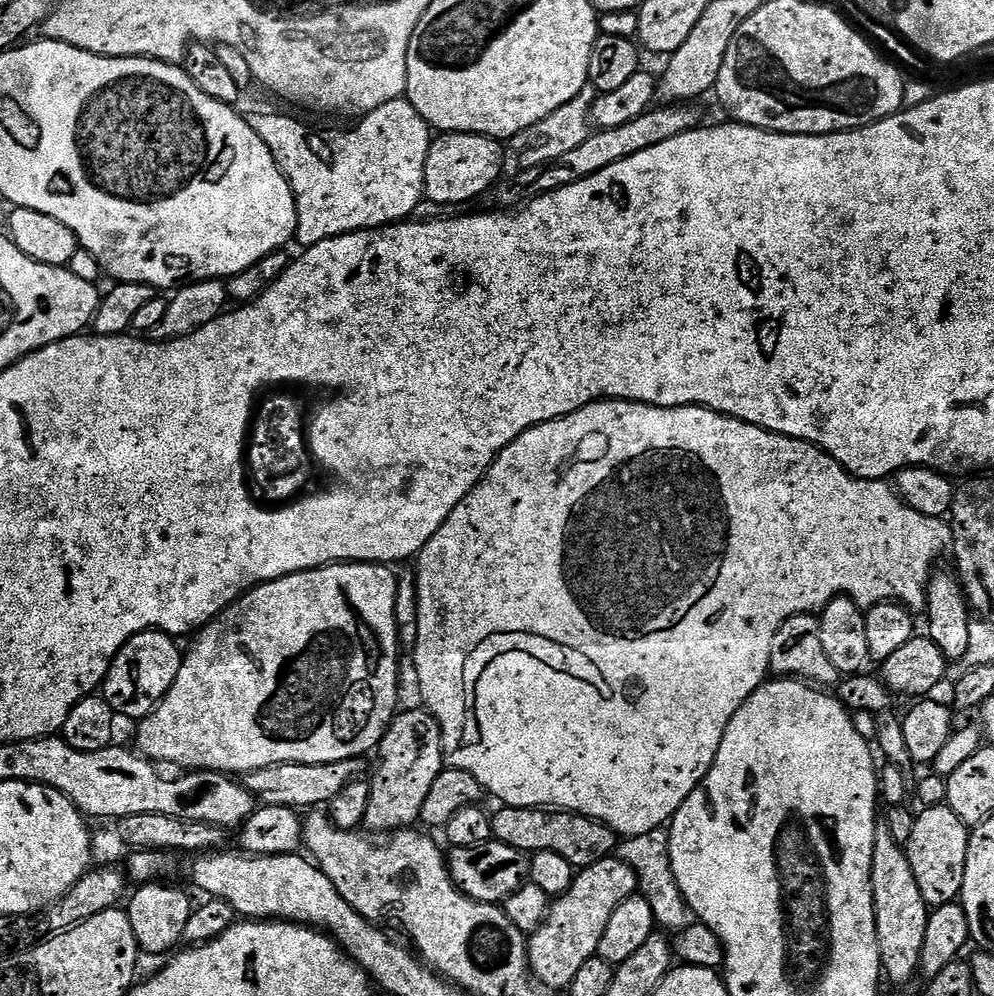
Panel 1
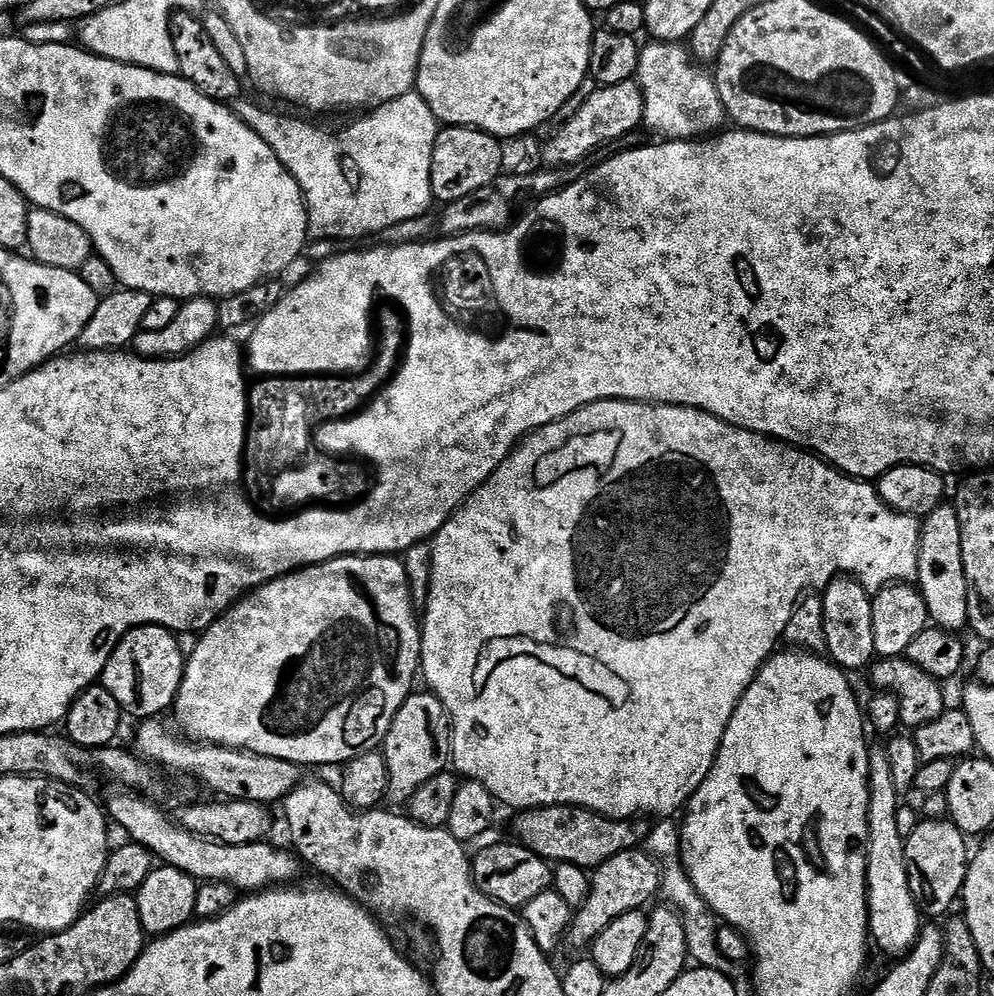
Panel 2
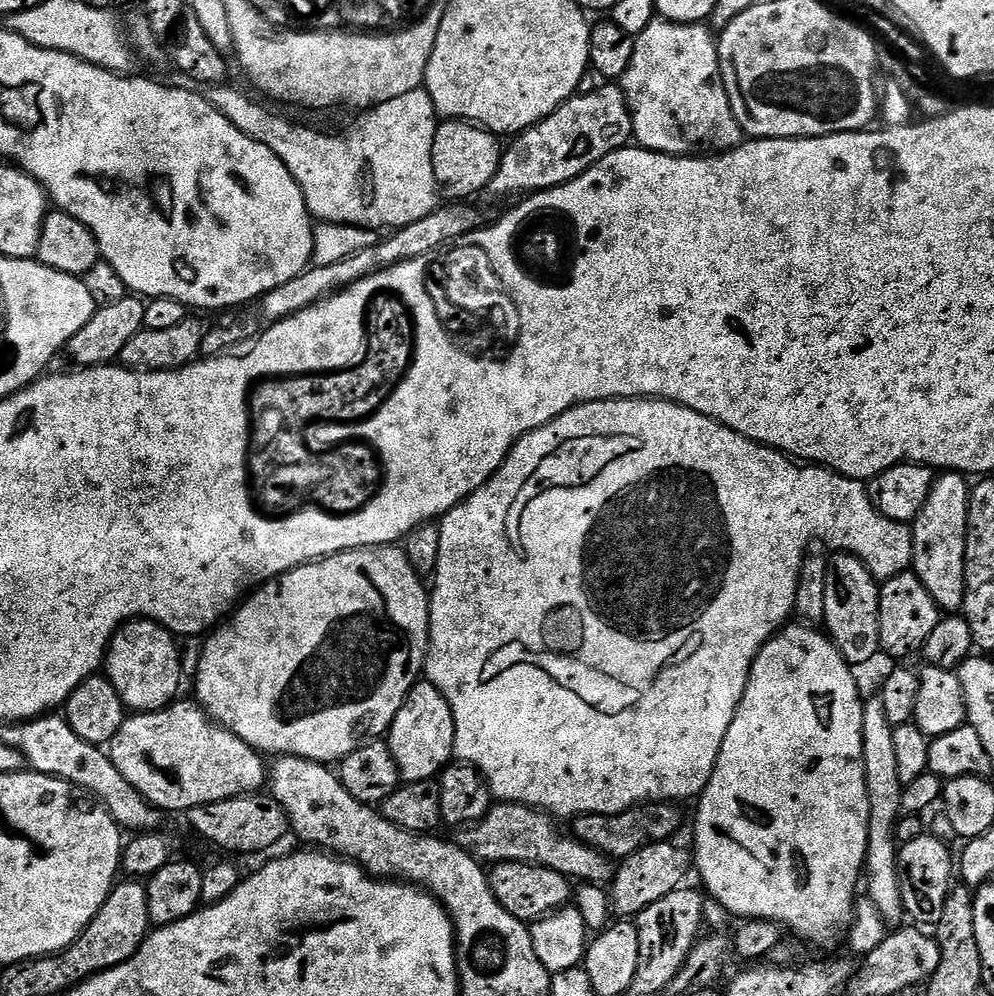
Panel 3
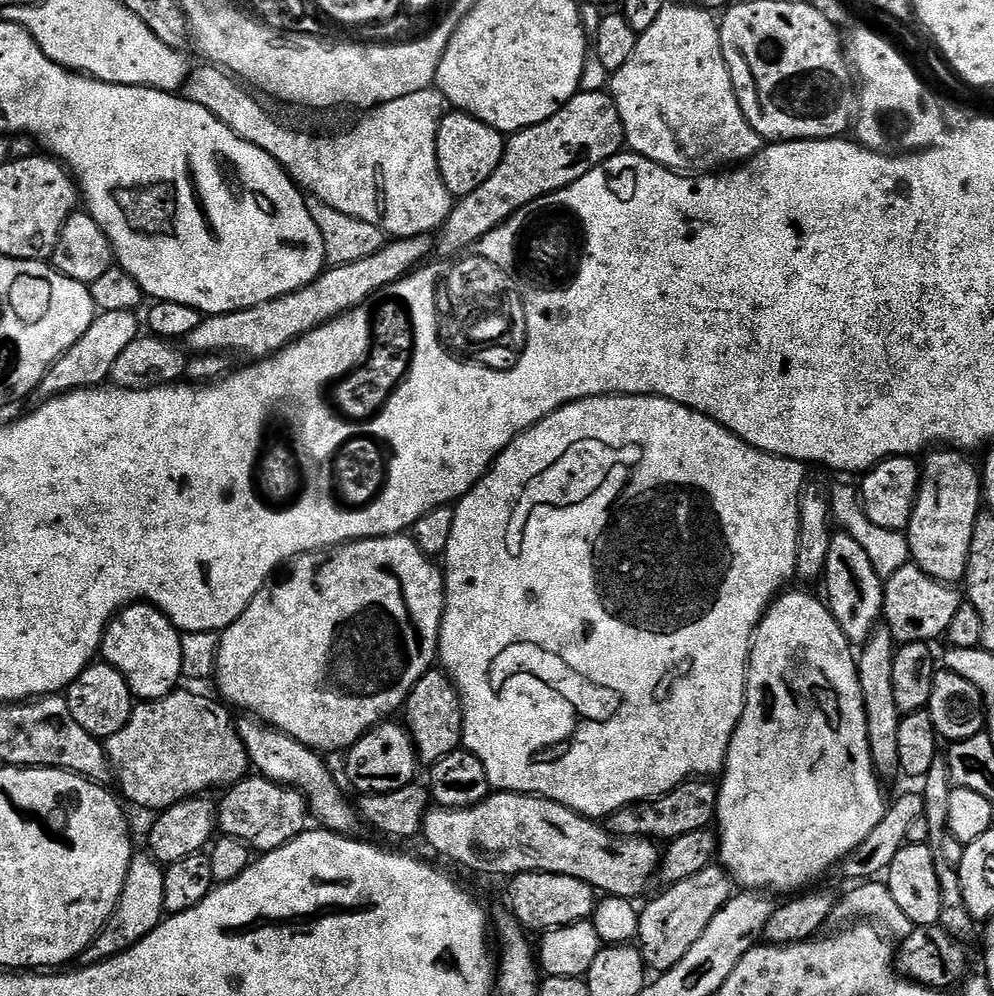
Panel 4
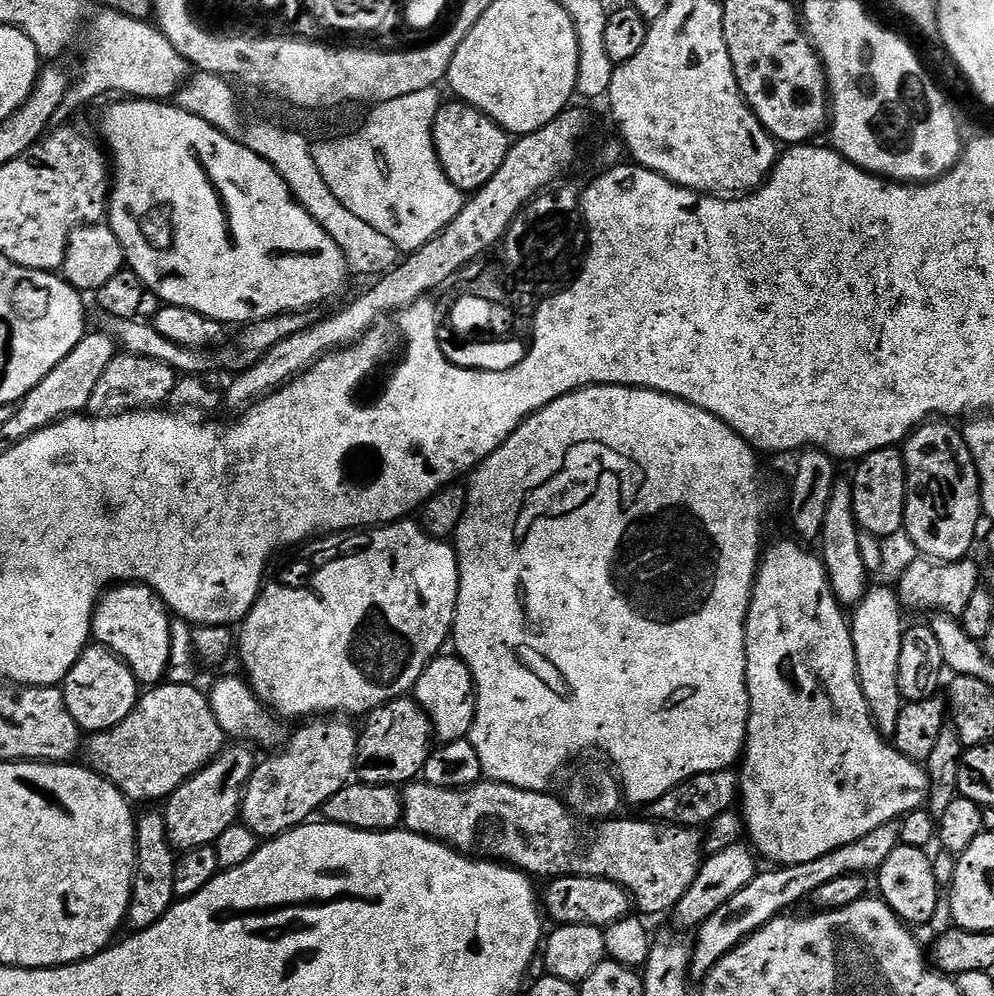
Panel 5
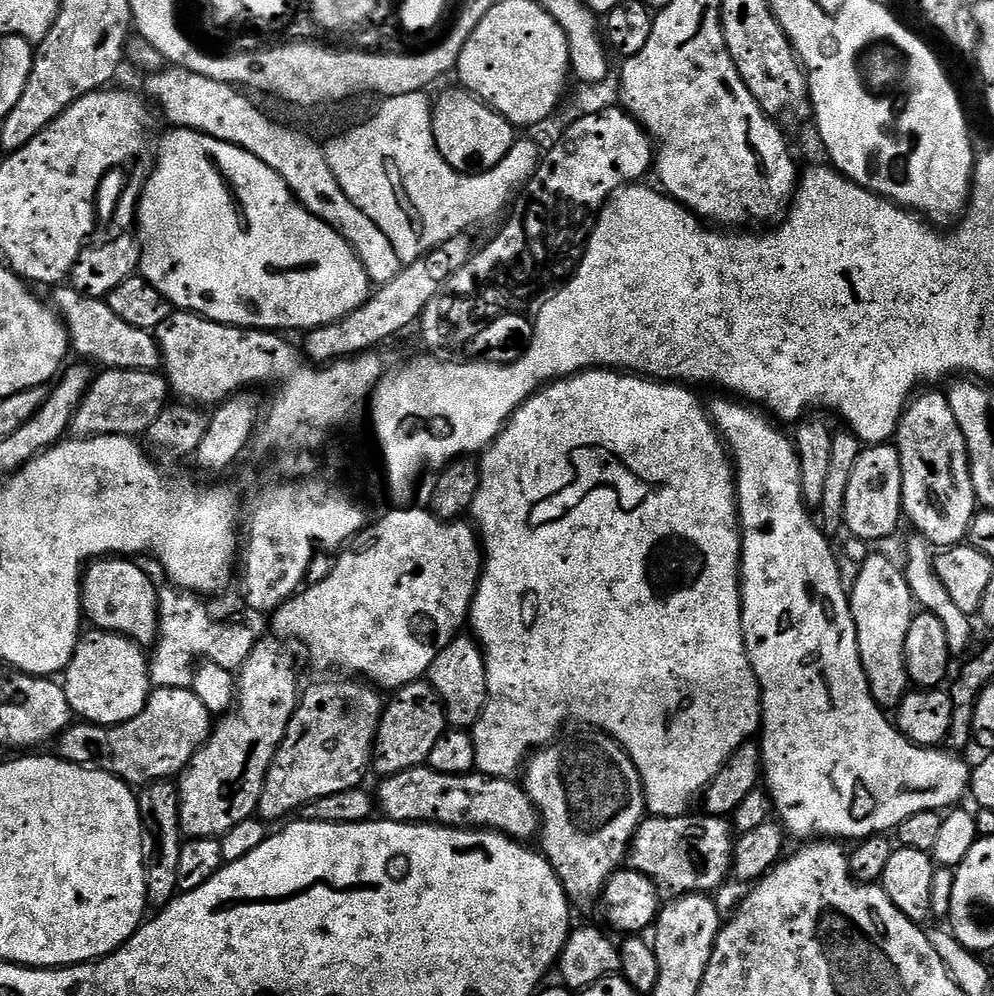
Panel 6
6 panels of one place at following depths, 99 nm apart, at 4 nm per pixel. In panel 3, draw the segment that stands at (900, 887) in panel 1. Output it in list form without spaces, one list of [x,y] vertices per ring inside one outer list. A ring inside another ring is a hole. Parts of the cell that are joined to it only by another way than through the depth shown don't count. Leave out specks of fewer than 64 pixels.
[[[880,698],[864,700],[862,758],[866,770],[866,794],[870,798],[868,858],[866,861],[868,892],[866,892],[866,896],[867,899],[872,900],[881,918],[889,925],[896,926],[906,916],[902,902],[902,890],[900,889],[900,866],[898,863],[898,841],[896,839],[896,824],[904,812],[902,806],[904,783],[902,778],[898,778],[898,761],[894,751],[894,726],[886,714],[884,701]]]

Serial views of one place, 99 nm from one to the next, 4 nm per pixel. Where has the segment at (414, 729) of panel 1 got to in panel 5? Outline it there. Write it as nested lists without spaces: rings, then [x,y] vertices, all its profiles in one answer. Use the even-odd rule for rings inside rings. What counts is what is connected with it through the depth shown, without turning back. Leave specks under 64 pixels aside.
[[[441,654],[433,658],[418,678],[414,698],[427,710],[439,743],[463,740],[471,733],[476,713],[476,683],[470,674],[470,666],[466,666],[459,656]]]

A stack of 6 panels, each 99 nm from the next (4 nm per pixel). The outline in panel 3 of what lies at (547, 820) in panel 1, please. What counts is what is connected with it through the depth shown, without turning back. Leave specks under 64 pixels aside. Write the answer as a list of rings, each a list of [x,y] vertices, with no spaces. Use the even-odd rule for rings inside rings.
[[[666,800],[641,802],[613,816],[593,812],[577,816],[571,821],[570,828],[582,843],[596,848],[604,856],[623,858],[632,856],[651,844],[657,844],[663,840],[671,841],[675,837],[672,835],[684,824],[684,816],[676,808],[679,807],[675,803]]]

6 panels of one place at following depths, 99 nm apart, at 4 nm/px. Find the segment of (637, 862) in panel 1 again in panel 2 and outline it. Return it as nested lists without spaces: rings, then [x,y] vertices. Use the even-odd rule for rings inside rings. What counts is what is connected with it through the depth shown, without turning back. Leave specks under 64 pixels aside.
[[[664,818],[657,821],[650,829],[645,840],[645,851],[660,859],[661,865],[661,891],[660,896],[669,907],[677,910],[683,922],[683,930],[686,932],[686,946],[689,959],[699,967],[716,969],[728,974],[733,971],[734,966],[721,954],[717,946],[718,922],[710,907],[698,894],[697,888],[693,886],[688,872],[684,869],[680,859],[680,833],[679,823],[672,818]]]

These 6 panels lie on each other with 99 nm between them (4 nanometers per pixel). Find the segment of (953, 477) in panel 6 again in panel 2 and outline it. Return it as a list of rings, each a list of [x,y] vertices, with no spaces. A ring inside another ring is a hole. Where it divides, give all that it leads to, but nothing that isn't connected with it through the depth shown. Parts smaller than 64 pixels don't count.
[[[945,502],[923,517],[915,583],[926,602],[929,621],[935,627],[957,634],[968,628],[968,583],[966,566],[962,566],[962,530],[951,503]]]

